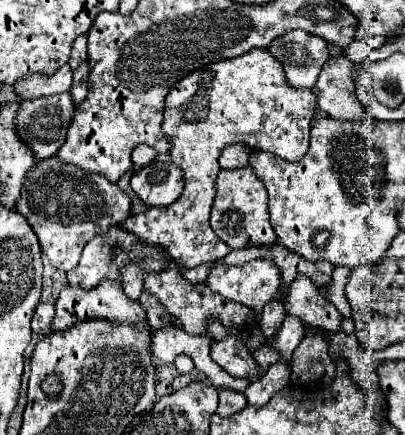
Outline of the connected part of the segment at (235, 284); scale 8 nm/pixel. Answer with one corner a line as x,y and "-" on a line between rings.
254,260
254,262
246,262
242,266
214,266
206,284
220,296
230,298
232,302
240,302
244,306
250,306
256,310
256,318
254,322
260,320
260,312
262,308
274,298
274,294
278,292
280,286
280,272
278,268
270,262
270,260

